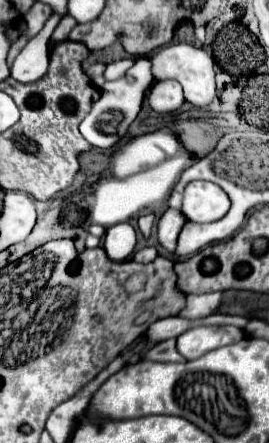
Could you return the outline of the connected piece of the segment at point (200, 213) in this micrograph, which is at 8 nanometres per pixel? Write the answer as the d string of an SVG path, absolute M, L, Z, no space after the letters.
M193 181L183 191L181 213L195 223L211 223L229 211L227 193L209 181Z

